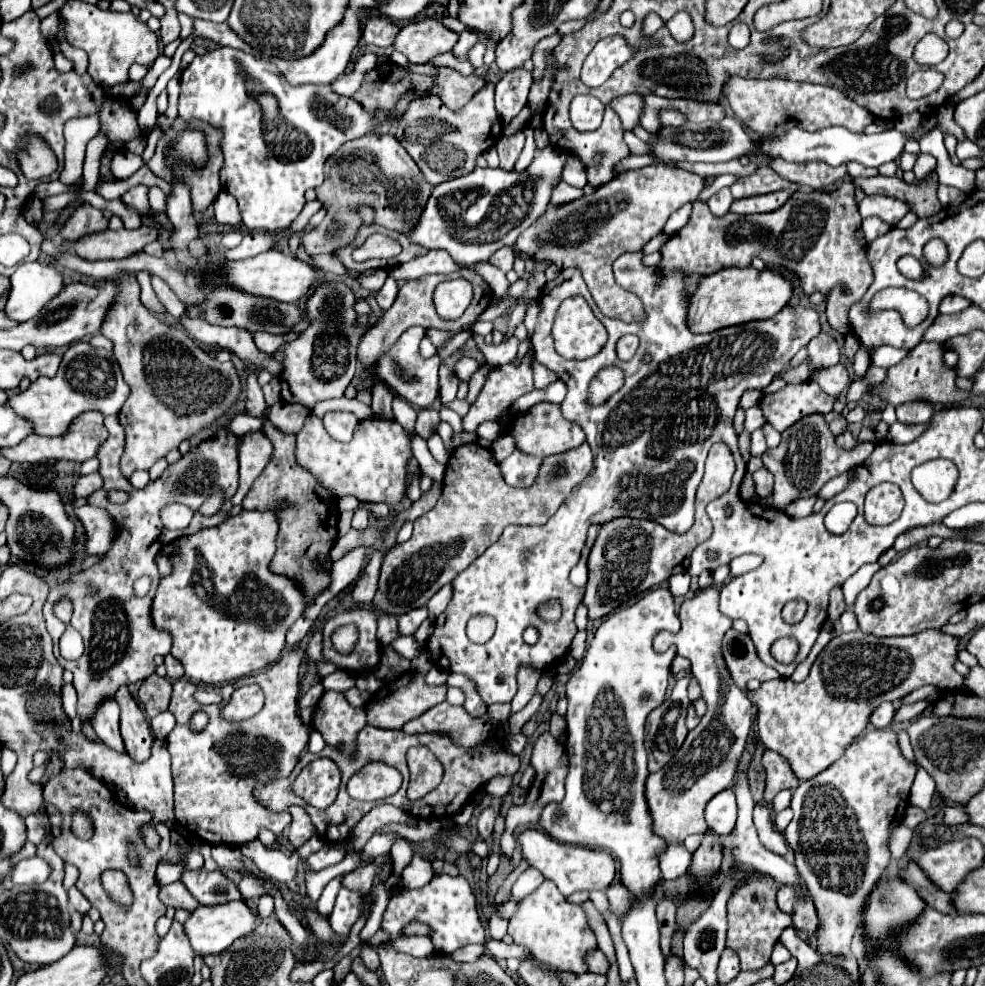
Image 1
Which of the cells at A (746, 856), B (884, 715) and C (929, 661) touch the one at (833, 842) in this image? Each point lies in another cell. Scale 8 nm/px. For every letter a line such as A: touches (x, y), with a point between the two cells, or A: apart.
A: touches (800, 875)
B: touches (882, 729)
C: touches (834, 761)

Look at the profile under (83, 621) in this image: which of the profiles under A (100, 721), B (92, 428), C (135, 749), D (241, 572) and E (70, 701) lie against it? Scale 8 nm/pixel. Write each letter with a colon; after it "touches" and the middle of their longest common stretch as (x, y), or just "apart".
A: touches (97, 706)
B: touches (106, 439)
C: touches (117, 688)
D: touches (152, 621)
E: touches (77, 698)

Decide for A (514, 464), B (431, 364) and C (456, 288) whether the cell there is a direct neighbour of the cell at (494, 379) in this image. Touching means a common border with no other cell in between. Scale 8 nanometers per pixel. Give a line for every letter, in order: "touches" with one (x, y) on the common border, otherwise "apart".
A: apart
B: apart
C: apart

